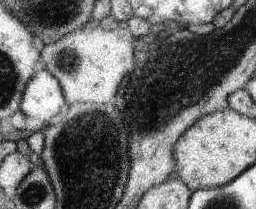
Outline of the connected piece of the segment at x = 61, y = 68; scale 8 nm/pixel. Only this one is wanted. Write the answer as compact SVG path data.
M90 23L56 42L42 45L41 58L45 69L61 82L69 105L86 102L106 104L118 94L126 74L136 68L136 40L127 28L105 30L97 23Z

